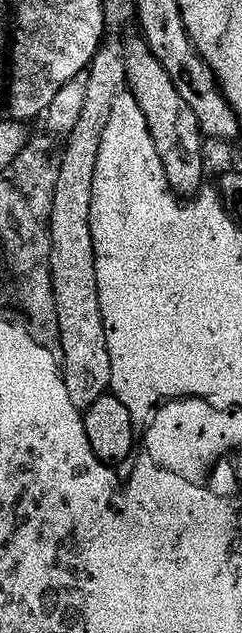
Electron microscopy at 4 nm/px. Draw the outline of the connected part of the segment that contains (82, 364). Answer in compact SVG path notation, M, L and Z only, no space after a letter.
M111 41L101 43L86 74L86 101L82 104L78 125L74 125L66 137L65 143L68 144L64 147L64 156L58 159L54 213L47 224L52 288L58 309L62 374L70 401L81 409L87 409L98 401L98 397L109 394L112 385L108 334L98 297L98 269L94 257L94 233L90 229L90 205L94 197L94 169L98 169L102 136L106 134L106 125L110 125L114 101L128 82L125 44Z

